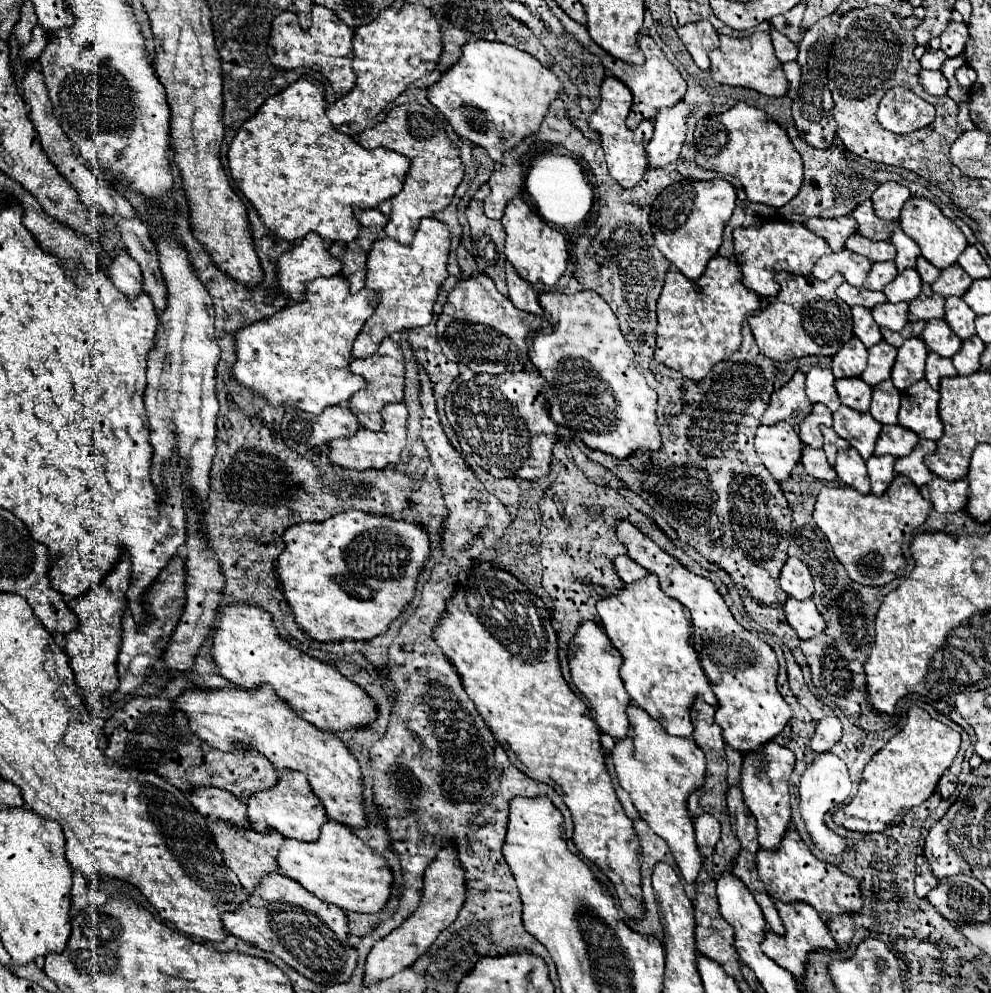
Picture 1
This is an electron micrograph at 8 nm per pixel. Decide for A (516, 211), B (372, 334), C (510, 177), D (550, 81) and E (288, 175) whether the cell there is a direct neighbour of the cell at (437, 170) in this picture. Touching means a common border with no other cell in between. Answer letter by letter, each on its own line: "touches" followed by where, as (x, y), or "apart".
A: apart
B: touches (413, 236)
C: apart
D: touches (437, 109)
E: touches (393, 151)

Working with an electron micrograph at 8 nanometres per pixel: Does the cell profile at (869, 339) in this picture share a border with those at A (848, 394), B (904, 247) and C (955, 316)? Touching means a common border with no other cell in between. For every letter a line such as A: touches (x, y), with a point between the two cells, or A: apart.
A: apart
B: apart
C: apart

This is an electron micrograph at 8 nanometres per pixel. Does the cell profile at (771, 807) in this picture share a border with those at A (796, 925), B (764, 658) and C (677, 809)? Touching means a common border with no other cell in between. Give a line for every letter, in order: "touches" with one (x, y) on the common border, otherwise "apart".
A: apart
B: touches (758, 747)
C: apart

